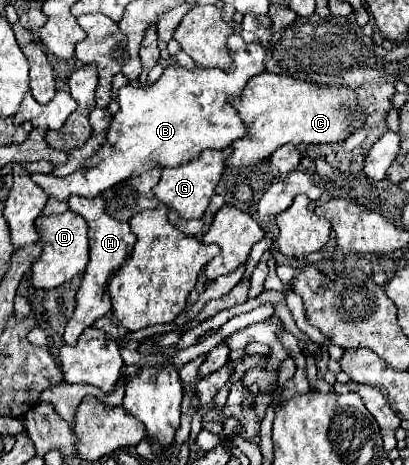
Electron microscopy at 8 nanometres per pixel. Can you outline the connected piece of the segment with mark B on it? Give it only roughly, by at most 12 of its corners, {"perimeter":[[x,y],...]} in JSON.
{"perimeter":[[228,36],[234,62],[168,66],[118,90],[108,142],[48,196],[92,198],[152,166],[248,136],[232,100],[266,48]]}

